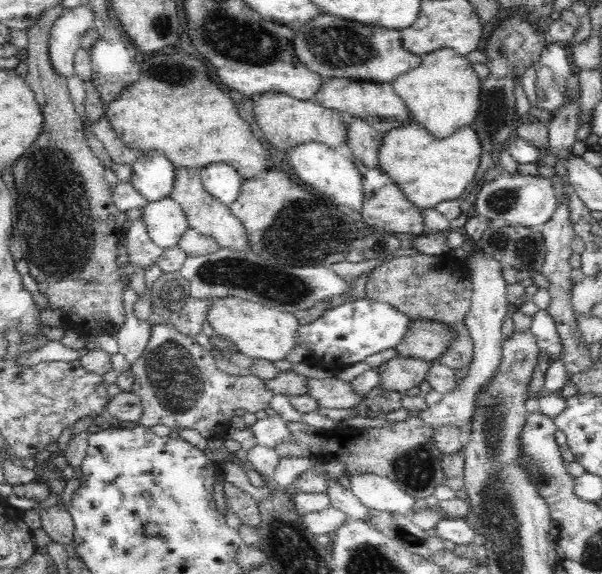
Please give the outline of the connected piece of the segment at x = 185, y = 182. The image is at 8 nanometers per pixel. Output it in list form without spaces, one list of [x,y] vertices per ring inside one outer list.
[[[175,167],[174,188],[171,189],[170,198],[174,202],[178,202],[182,207],[186,218],[188,219],[189,228],[194,229],[200,235],[208,235],[222,249],[233,249],[240,252],[250,251],[246,238],[246,229],[232,211],[229,205],[218,202],[202,184],[201,169]]]

